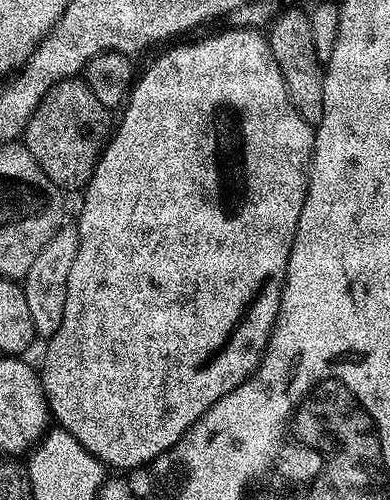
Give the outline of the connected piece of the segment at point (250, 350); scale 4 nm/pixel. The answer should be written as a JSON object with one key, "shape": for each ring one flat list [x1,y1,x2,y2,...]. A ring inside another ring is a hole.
{"shape":[[223,30,220,34,215,34,212,38,203,38,200,42,191,42,188,46,175,46,172,50,167,50,147,71,138,75,137,81,131,88,131,96,122,107,121,115,123,119,118,119,113,133,107,140,107,147,103,149,103,155,99,157,99,162,95,165,93,176,87,181,85,189,82,191,83,207,79,210,79,247,77,248,77,260,73,260,73,269,69,271,69,284,65,292,65,317,61,319,61,328,53,332,51,338,46,339,47,351,43,354,43,370,41,366,41,381,43,384,43,394,47,397,47,408,52,419,57,421,58,429,68,430,79,444,85,447,90,454,98,458,100,462,108,467,116,466,119,472,135,472,146,467,157,456,161,456,173,444,177,444,229,392,241,385,246,378,250,378,259,369,259,363,263,361,263,354,267,351,267,344,271,341,271,330,275,326,275,321,279,315,279,305,283,295,283,285,287,275,287,265,289,264,289,252,293,248,293,240,297,236,297,220,301,220,301,208,305,204,307,195,307,177,311,175,311,157,315,151,315,132,313,127,303,119,293,108,293,104,287,98,285,80,281,76,281,68,277,68,277,60,273,60,273,52,266,37,255,30]]}

